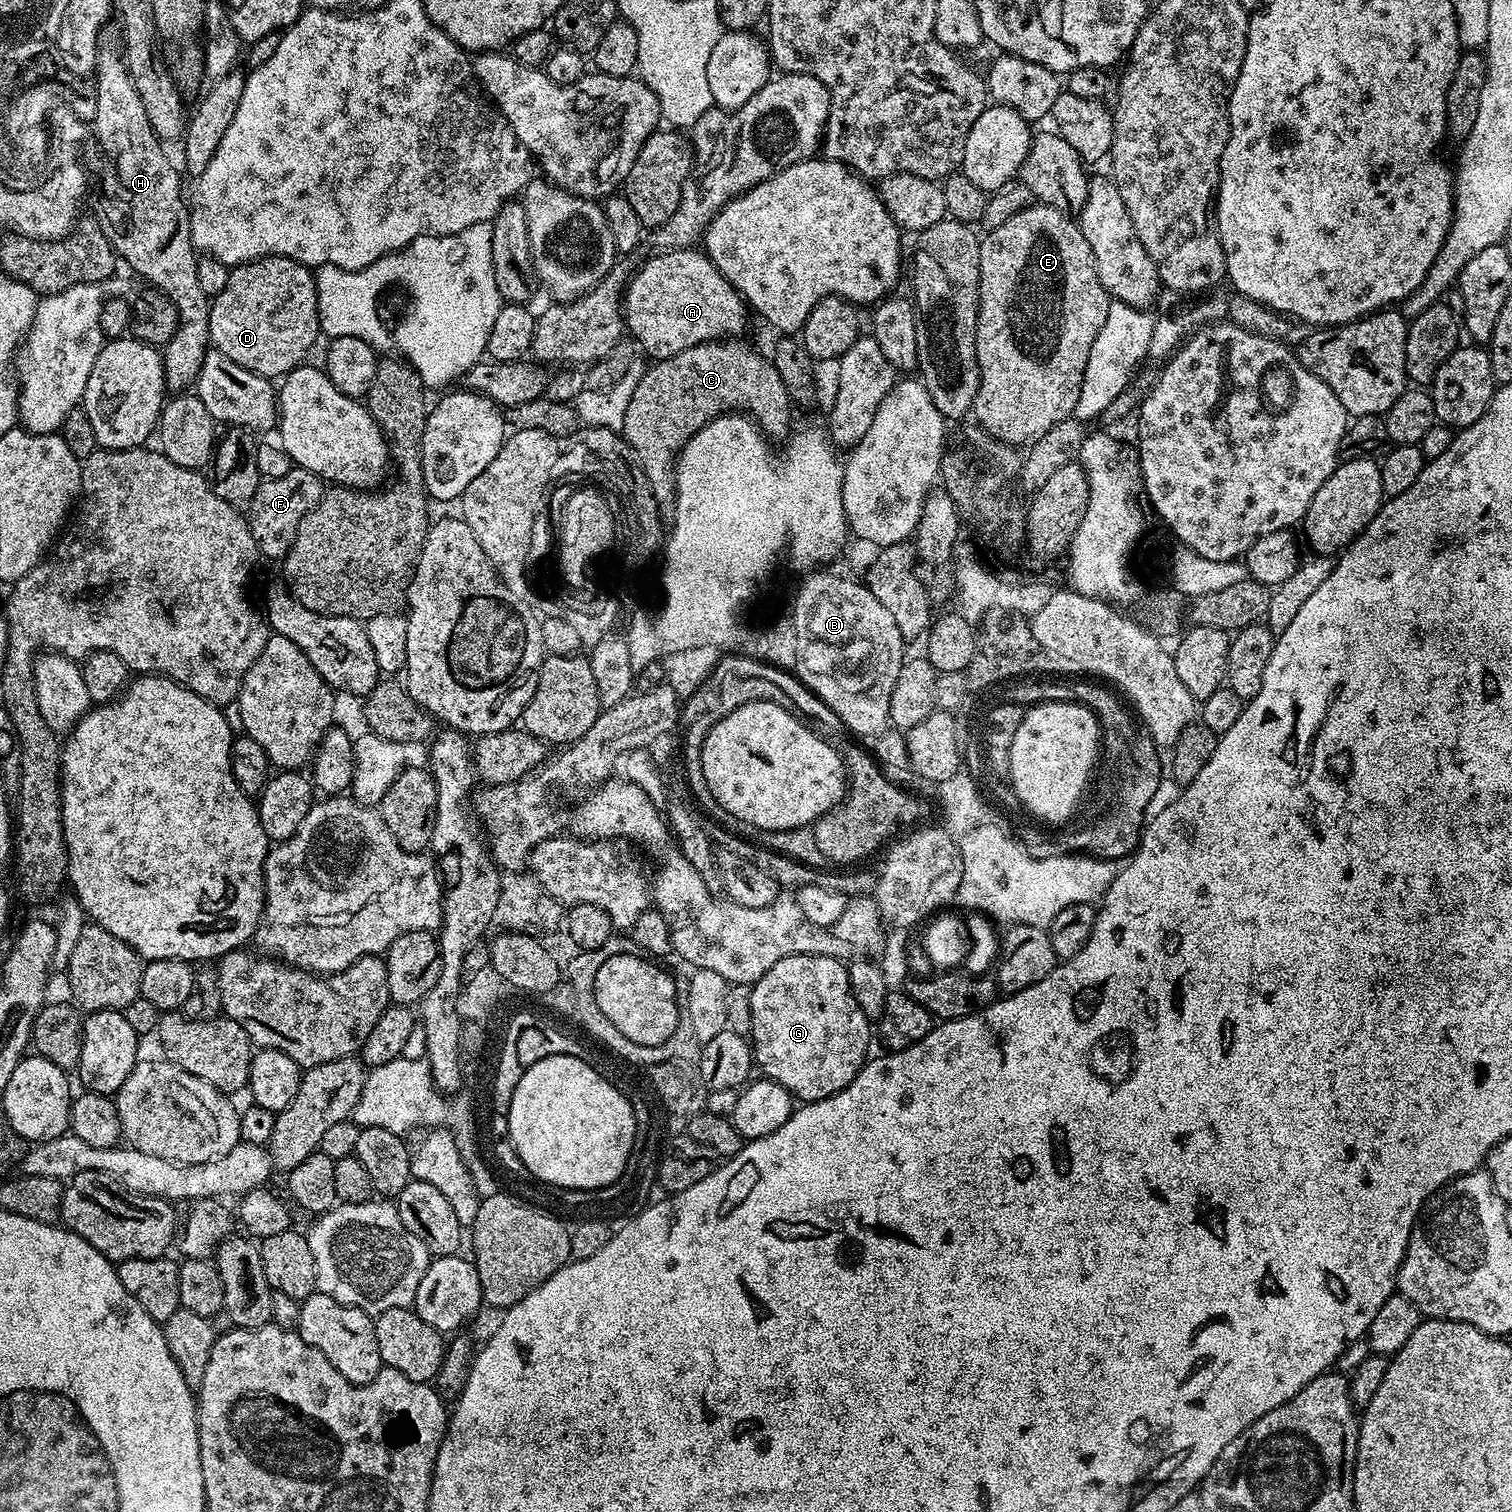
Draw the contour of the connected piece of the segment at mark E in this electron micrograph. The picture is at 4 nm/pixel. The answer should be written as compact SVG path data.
M1033 202L1010 222L991 229L980 242L980 309L976 353L980 385L974 405L975 423L994 439L1030 446L1050 426L1069 419L1078 406L1090 346L1106 322L1110 297L1098 278L1090 242L1069 213Z

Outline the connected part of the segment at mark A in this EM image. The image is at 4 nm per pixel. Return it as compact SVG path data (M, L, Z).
M678 248L660 250L652 255L656 256L645 259L632 273L632 279L624 290L624 323L630 336L632 332L633 338L644 347L646 355L652 356L653 361L665 360L705 340L740 338L745 335L743 332L750 317L749 309L736 287L716 269L714 262L703 251Z

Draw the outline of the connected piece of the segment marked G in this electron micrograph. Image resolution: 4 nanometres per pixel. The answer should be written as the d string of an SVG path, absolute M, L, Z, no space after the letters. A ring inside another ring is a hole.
M829 956L782 958L752 985L750 1043L755 1063L767 1079L778 1082L800 1102L825 1100L841 1092L860 1073L868 1052L870 1021L862 1014L848 981L848 969Z

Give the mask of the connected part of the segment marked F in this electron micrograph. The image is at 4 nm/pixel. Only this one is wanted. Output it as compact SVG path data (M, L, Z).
M293 466L290 474L282 474L282 478L273 480L261 479L252 503L246 509L248 528L256 543L261 557L279 561L287 556L294 538L298 534L298 526L314 506L322 499L326 491L325 481L315 476L310 470Z

